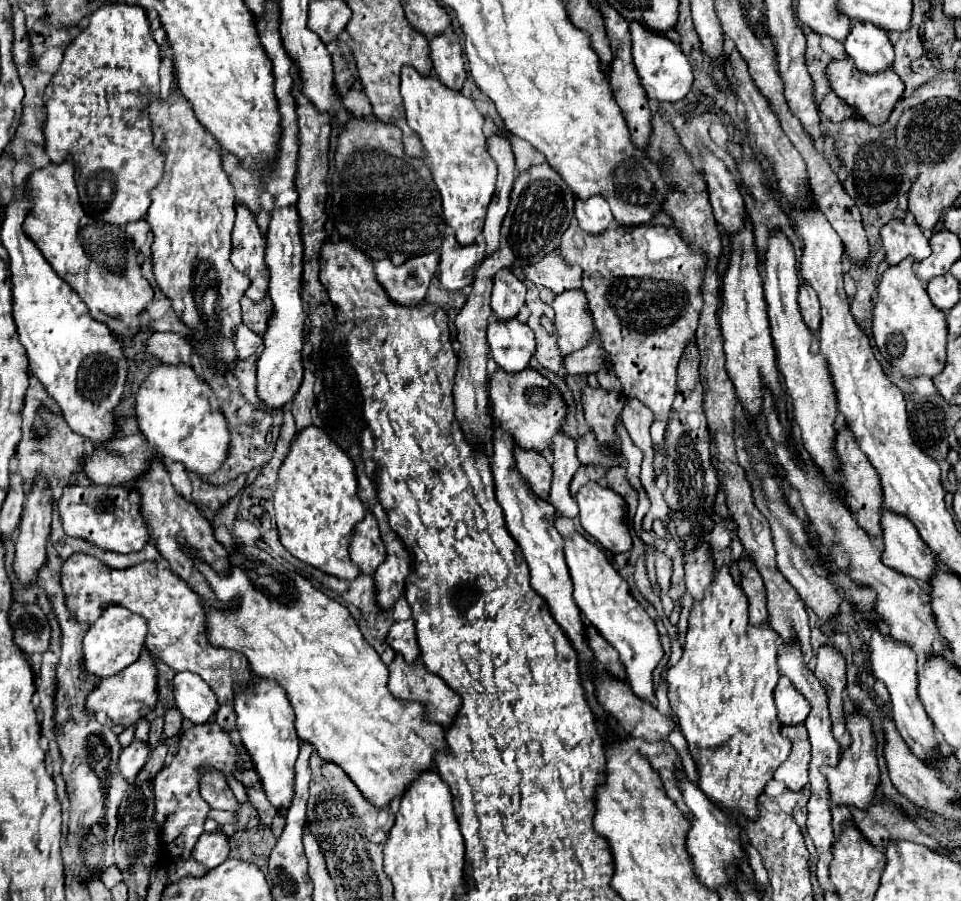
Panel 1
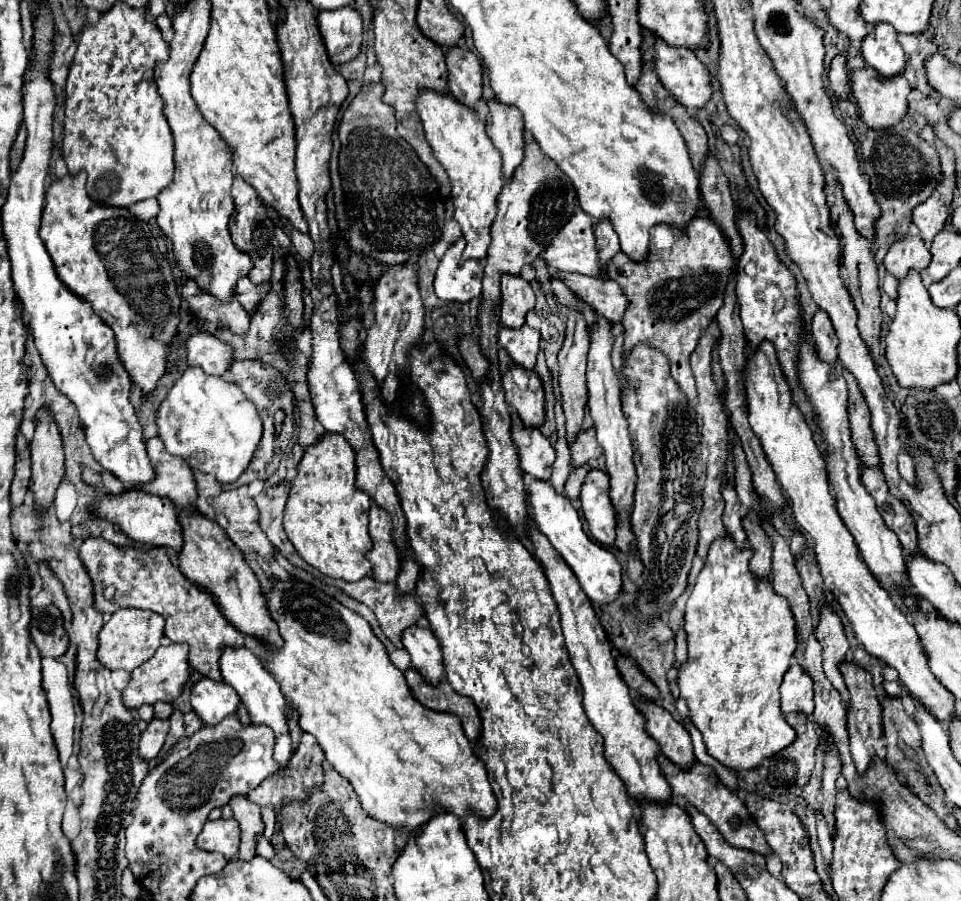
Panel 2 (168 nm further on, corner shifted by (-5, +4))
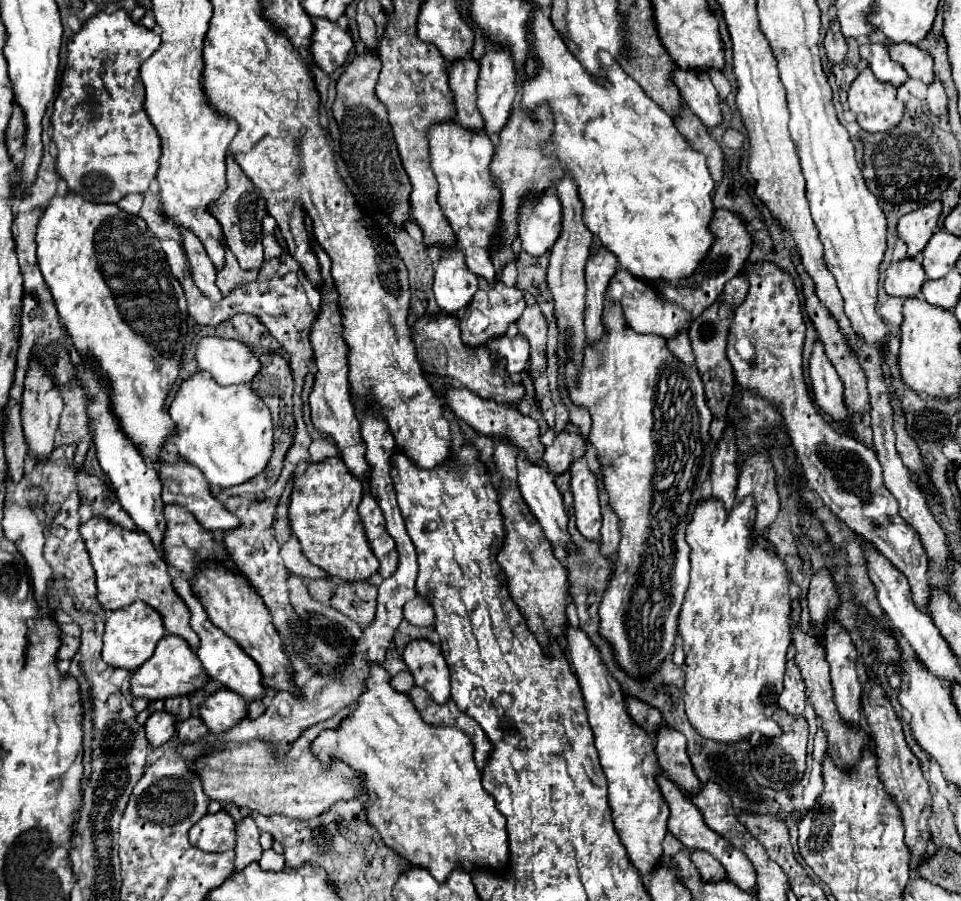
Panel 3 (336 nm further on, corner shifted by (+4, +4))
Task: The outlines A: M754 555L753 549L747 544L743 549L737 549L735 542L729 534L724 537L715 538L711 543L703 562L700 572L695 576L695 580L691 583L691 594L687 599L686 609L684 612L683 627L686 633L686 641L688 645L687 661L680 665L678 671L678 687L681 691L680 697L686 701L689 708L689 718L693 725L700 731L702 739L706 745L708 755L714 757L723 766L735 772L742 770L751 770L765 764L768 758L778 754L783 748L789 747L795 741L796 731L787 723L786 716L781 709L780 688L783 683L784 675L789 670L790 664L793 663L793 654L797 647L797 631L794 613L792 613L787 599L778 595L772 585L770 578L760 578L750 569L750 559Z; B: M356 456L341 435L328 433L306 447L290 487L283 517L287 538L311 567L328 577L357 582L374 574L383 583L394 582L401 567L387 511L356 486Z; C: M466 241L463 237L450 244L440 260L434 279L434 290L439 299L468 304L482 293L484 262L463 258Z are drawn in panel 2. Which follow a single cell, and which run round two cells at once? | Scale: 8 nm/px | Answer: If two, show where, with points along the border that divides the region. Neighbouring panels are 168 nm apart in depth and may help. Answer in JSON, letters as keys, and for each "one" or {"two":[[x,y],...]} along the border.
{"A":"one","B":{"two":[[371,501],[367,516],[367,531],[372,546],[365,556],[372,567],[372,572]]},"C":"one"}

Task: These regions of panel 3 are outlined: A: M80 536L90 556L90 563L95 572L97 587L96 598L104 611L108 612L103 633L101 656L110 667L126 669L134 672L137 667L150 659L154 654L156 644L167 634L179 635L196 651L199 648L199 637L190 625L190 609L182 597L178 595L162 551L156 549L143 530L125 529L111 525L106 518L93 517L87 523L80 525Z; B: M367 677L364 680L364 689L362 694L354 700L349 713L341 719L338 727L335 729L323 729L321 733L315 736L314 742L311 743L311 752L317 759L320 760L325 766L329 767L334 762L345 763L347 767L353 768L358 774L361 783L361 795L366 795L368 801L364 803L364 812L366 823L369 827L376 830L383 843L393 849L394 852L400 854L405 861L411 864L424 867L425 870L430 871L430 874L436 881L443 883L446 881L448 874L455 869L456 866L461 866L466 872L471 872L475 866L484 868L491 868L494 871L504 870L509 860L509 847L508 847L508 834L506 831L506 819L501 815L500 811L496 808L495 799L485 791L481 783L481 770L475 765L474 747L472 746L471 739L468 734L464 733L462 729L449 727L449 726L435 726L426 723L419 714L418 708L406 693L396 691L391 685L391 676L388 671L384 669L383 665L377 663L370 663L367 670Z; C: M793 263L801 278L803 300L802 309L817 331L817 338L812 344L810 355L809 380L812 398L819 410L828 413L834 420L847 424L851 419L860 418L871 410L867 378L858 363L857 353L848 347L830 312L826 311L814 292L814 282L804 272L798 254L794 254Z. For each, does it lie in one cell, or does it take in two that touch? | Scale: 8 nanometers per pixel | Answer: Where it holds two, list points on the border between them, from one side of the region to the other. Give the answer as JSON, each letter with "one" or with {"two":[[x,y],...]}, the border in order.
{"A":{"two":[[108,613],[128,606],[134,600],[143,600],[160,615],[167,633]]},"B":"one","C":{"two":[[817,338],[823,344],[825,355],[841,381],[842,400],[852,418]]}}

